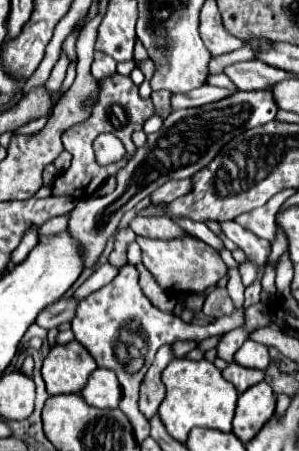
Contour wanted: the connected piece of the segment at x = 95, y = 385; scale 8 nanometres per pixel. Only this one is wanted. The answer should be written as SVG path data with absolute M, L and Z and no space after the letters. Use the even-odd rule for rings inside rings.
M98 368L92 372L86 388L82 390L82 396L94 408L118 408L122 388L112 370Z

